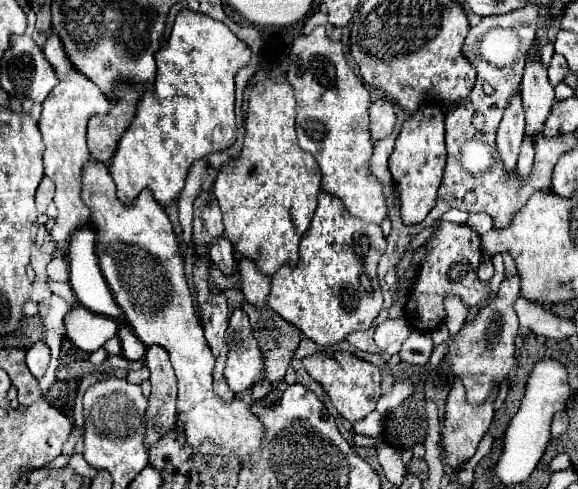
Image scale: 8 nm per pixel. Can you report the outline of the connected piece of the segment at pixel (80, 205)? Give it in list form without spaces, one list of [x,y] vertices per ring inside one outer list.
[[[55,31],[49,33],[49,37],[43,45],[43,53],[45,53],[45,59],[53,65],[53,69],[59,77],[57,87],[43,101],[39,129],[41,129],[41,135],[43,135],[43,143],[45,143],[45,153],[43,153],[45,175],[51,177],[53,183],[55,183],[53,203],[59,209],[59,215],[55,219],[51,235],[57,241],[57,249],[65,253],[67,243],[71,239],[71,233],[75,229],[79,229],[81,225],[89,223],[89,209],[85,207],[85,203],[79,197],[79,193],[81,193],[81,169],[91,159],[91,153],[89,153],[87,141],[85,141],[87,119],[91,115],[97,115],[97,113],[99,115],[107,113],[109,111],[109,101],[107,101],[105,93],[89,77],[83,77],[83,73],[79,73],[79,69],[75,69],[69,63],[69,57],[67,57],[67,53],[61,45],[61,39]]]

